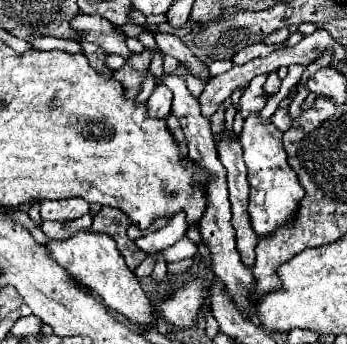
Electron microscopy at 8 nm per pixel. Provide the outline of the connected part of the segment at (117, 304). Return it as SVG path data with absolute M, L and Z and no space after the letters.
M80 230L74 236L66 240L48 240L46 252L52 260L56 260L62 268L66 268L80 284L92 288L104 298L104 304L110 306L112 310L124 314L130 322L138 326L150 326L152 324L152 308L146 292L142 290L140 282L136 280L134 272L126 266L122 254L118 252L114 240L102 232L90 232L90 230Z

